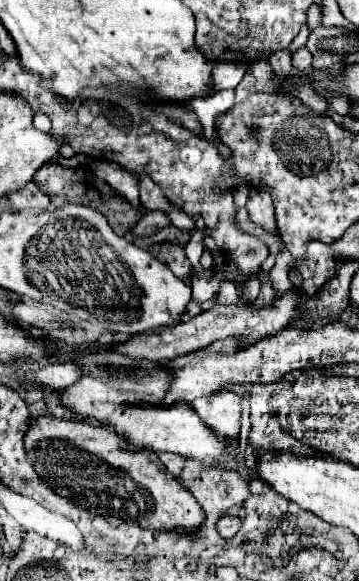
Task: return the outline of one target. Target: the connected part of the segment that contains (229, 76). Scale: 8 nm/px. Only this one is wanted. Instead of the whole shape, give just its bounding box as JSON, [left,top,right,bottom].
[212,63,246,91]

